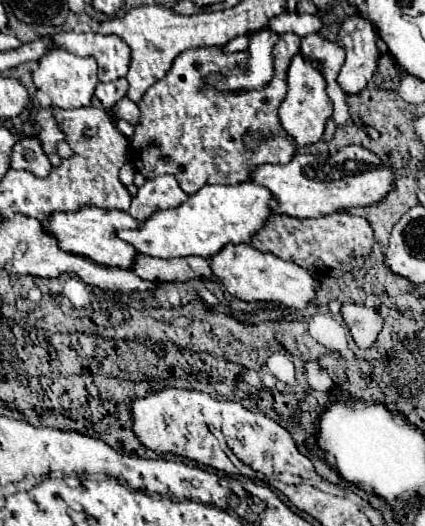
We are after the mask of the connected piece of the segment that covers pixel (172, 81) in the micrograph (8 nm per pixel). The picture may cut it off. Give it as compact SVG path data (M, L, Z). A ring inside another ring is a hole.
M282 33L278 43L274 45L274 77L262 87L262 89L252 89L252 91L220 91L216 87L206 87L206 81L212 73L220 73L226 77L226 71L232 71L236 67L246 69L248 67L248 51L236 51L236 53L222 53L222 47L200 47L200 49L188 49L182 51L166 77L158 83L154 83L144 97L140 99L140 121L134 129L134 137L130 141L130 151L132 151L132 163L136 169L146 177L158 177L164 173L170 173L176 177L180 183L182 191L192 195L204 185L218 183L218 185L236 185L242 181L248 181L250 167L258 167L264 163L288 163L294 153L296 153L296 143L284 127L280 125L278 119L278 107L280 101L286 95L286 71L290 65L290 59L300 51L300 39L296 33ZM248 131L248 147L242 143L242 135ZM212 153L220 155L228 165L230 173L222 173L212 159Z

